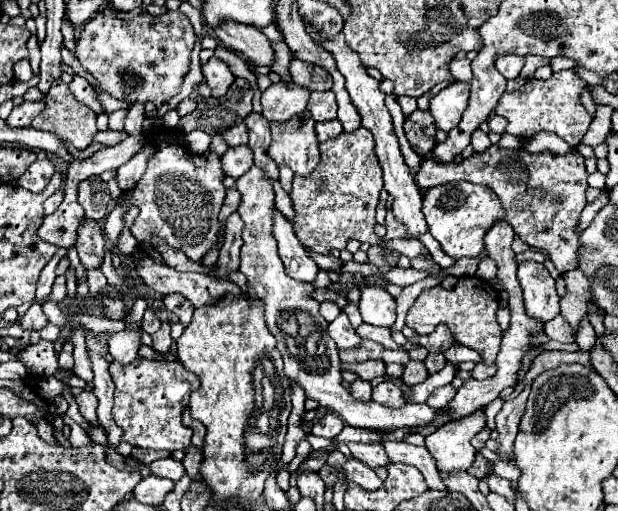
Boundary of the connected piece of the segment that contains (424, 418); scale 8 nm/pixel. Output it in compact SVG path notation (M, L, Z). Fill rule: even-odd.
M256 166L250 168L244 176L240 176L236 180L236 190L242 194L238 212L244 220L244 230L242 230L242 262L240 262L240 272L246 276L248 280L248 300L250 302L260 302L264 304L264 318L268 324L268 330L274 334L276 338L276 348L282 354L284 360L284 374L288 376L288 380L296 382L298 386L304 388L306 398L312 398L320 404L320 408L328 408L334 414L338 414L348 426L354 428L374 428L374 430L398 430L398 428L424 428L428 424L432 424L442 412L436 408L430 408L428 404L406 404L404 408L388 408L388 406L380 406L376 402L358 402L352 400L350 392L342 386L342 370L340 370L340 358L338 358L338 350L334 340L328 336L328 322L322 318L320 314L320 302L312 298L314 286L312 284L304 284L300 280L292 280L286 270L284 264L278 256L276 250L276 240L272 240L272 208L274 208L274 190L272 184L268 184L268 180L264 180L264 172L260 172Z

